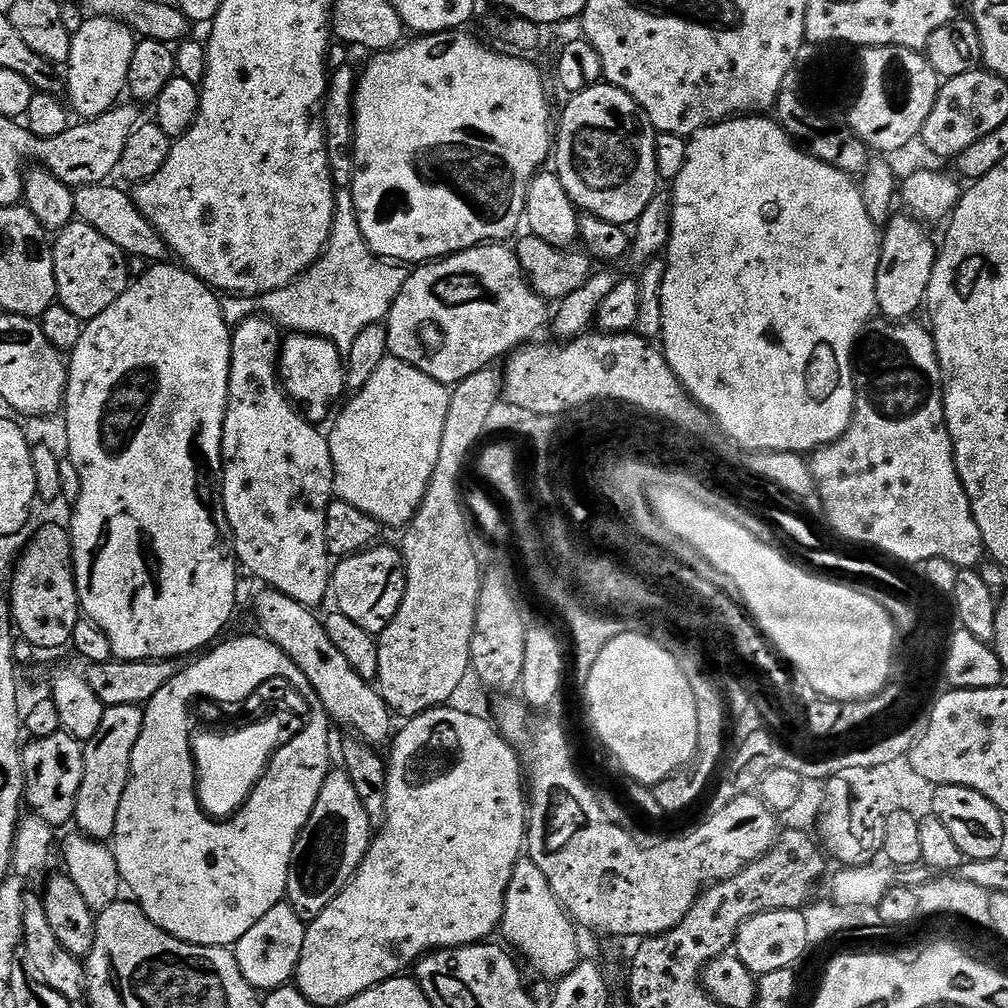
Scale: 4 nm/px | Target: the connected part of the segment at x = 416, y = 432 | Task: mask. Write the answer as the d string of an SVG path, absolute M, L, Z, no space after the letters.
M389 358L374 370L370 382L351 397L336 425L327 433L330 454L334 462L334 492L350 506L370 514L381 524L397 530L403 529L416 516L428 489L434 466L438 466L438 450L442 450L442 426L450 410L450 388L434 382L422 370L406 362Z

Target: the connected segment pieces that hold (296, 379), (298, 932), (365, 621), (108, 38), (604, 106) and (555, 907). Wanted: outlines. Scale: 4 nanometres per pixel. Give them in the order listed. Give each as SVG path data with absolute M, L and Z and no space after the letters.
M292 334L281 343L278 375L288 399L300 409L308 423L323 425L328 415L333 415L332 407L336 399L346 392L346 360L334 345L321 336Z
M287 902L274 906L274 910L269 910L260 921L254 922L254 926L250 926L250 930L246 930L234 945L236 961L246 982L261 994L285 987L296 975L307 933L305 917Z
M380 547L365 548L362 552L345 556L337 563L340 565L337 568L335 565L330 572L330 592L334 600L336 596L335 611L346 614L350 622L373 634L384 632L386 626L390 626L406 594L406 574L401 549Z
M106 16L85 19L82 28L72 34L70 58L66 65L68 71L66 100L71 111L75 115L76 112L80 115L77 117L93 120L121 103L123 96L120 95L125 95L128 87L130 62L134 58L137 43L138 37L131 28Z
M607 82L593 84L591 88L586 88L583 92L575 93L569 100L572 101L565 106L564 113L562 113L561 116L559 113L558 131L554 136L554 164L556 160L554 171L556 175L560 177L566 194L570 194L573 204L576 205L581 213L596 215L606 222L621 226L635 225L637 218L642 214L642 210L646 210L646 206L652 201L653 196L655 196L658 191L658 177L656 175L656 163L654 162L654 142L658 135L656 129L653 128L652 123L648 121L648 115L634 102L634 98L630 98L630 94L626 94L621 88L616 88Z
M530 859L519 860L510 874L510 884L504 899L502 933L513 944L511 947L517 953L520 951L542 975L549 976L549 981L555 982L561 976L570 974L570 970L574 970L581 959L582 953L576 949L575 931L577 929L572 917L564 911L550 890L542 870L538 870L538 866L534 866Z

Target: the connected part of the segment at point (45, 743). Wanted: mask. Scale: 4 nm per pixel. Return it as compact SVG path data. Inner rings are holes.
M61 730L41 740L32 738L23 745L24 798L35 815L50 825L59 826L76 815L76 799L82 786L84 744Z

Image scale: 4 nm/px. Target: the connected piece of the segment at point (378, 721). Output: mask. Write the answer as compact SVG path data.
M265 587L264 592L256 596L256 620L260 623L259 635L266 637L274 646L278 646L306 674L306 682L310 682L312 692L319 707L328 714L329 721L349 728L349 733L373 746L387 745L393 735L392 720L394 714L386 706L379 691L369 681L363 680L350 666L346 654L330 642L330 634L326 634L324 622L315 611L277 592L274 588Z

